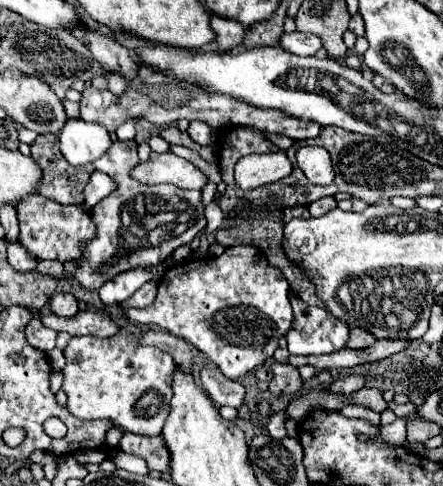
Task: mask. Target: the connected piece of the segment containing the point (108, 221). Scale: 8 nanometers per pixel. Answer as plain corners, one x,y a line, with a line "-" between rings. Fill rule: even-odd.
113,142
107,154
97,158
93,166
97,170
107,172
115,178
117,188
103,198
95,208
91,208
91,220
95,222
95,238
83,244
83,256
75,262
65,262
65,274
73,276
81,286
87,290
99,290
109,278
115,278
121,272
135,270
135,268
153,268
161,266
179,246
189,244
203,228
205,228
205,214
201,206
201,192
199,190
179,190
169,184
149,186
141,184
131,178
131,170
139,164
137,156
137,142
-
153,196
163,202
163,212
155,208
-
131,218
139,220
147,232
151,234
131,234

